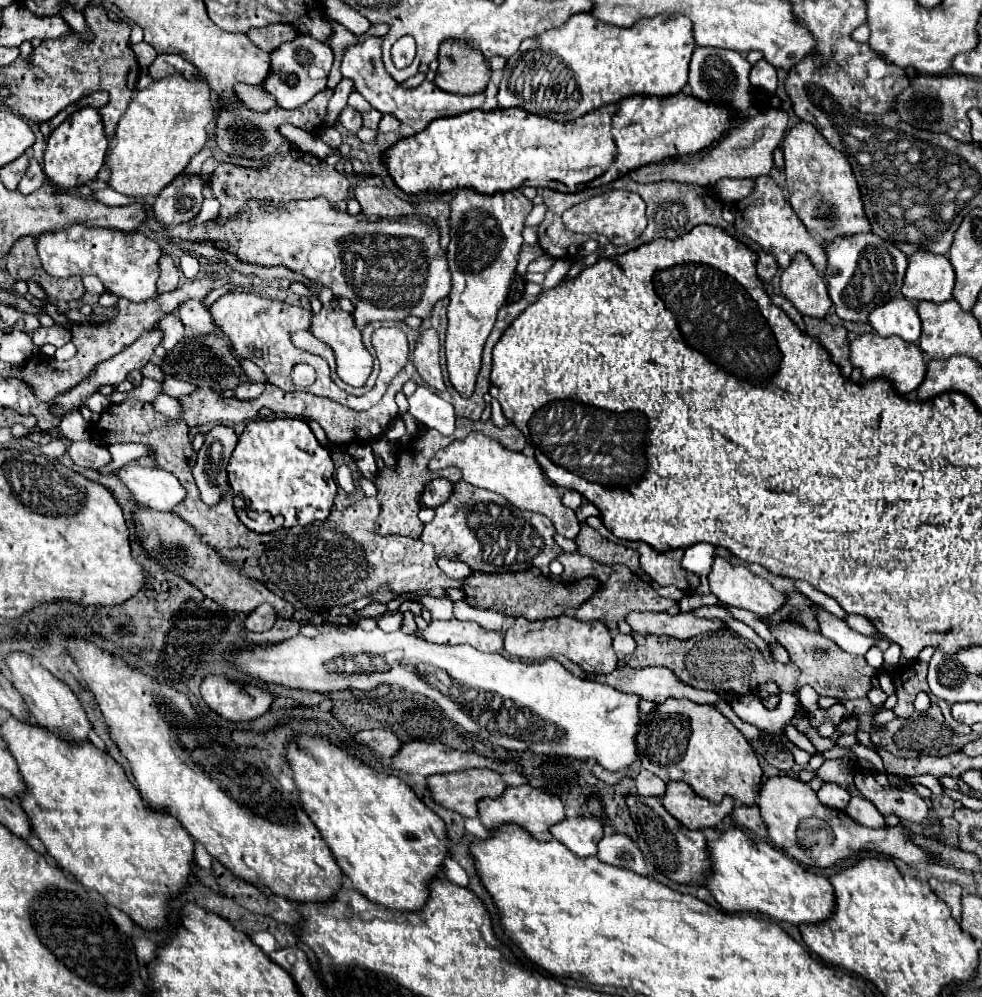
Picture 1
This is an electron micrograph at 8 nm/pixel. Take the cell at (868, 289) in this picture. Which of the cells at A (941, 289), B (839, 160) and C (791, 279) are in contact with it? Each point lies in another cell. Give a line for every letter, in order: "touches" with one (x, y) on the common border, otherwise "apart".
A: touches (903, 276)
B: touches (846, 235)
C: touches (827, 292)

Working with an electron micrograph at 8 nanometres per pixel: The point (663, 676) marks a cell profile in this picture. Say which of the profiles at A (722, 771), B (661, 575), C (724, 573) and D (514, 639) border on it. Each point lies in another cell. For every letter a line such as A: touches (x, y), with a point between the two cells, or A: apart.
A: touches (687, 699)
B: apart
C: apart
D: touches (609, 672)

